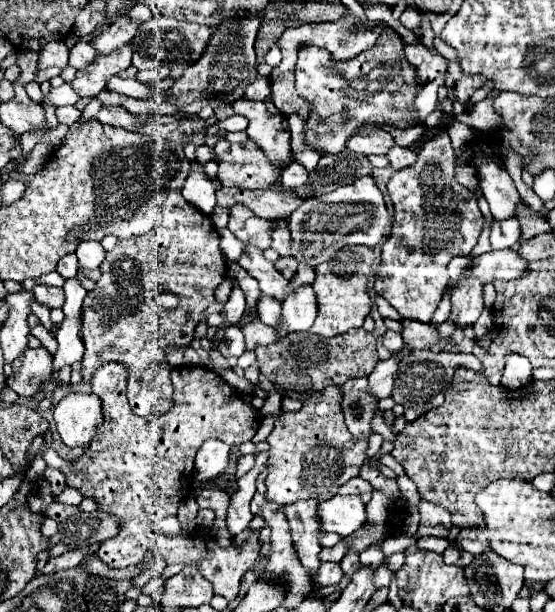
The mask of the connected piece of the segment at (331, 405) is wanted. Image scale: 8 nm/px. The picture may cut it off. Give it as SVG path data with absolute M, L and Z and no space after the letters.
M330 385L310 395L300 411L284 413L276 421L274 431L268 437L270 473L266 477L266 497L270 501L282 505L302 499L326 501L334 497L346 481L360 475L368 451L368 441L360 441L350 435L342 417L340 401L340 387Z

